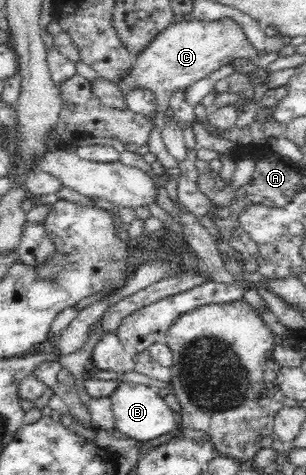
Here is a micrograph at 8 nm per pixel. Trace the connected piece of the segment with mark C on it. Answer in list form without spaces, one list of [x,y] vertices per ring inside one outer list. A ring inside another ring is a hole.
[[[221,18],[211,22],[197,19],[173,22],[151,41],[141,54],[137,54],[131,68],[120,77],[119,86],[124,92],[137,87],[155,93],[157,101],[155,126],[149,134],[147,145],[149,152],[154,153],[166,169],[178,167],[178,161],[169,154],[161,136],[171,93],[178,90],[185,91],[194,82],[199,82],[212,72],[231,64],[231,60],[235,58],[255,59],[258,54],[259,51],[251,45],[241,26],[231,18]]]

